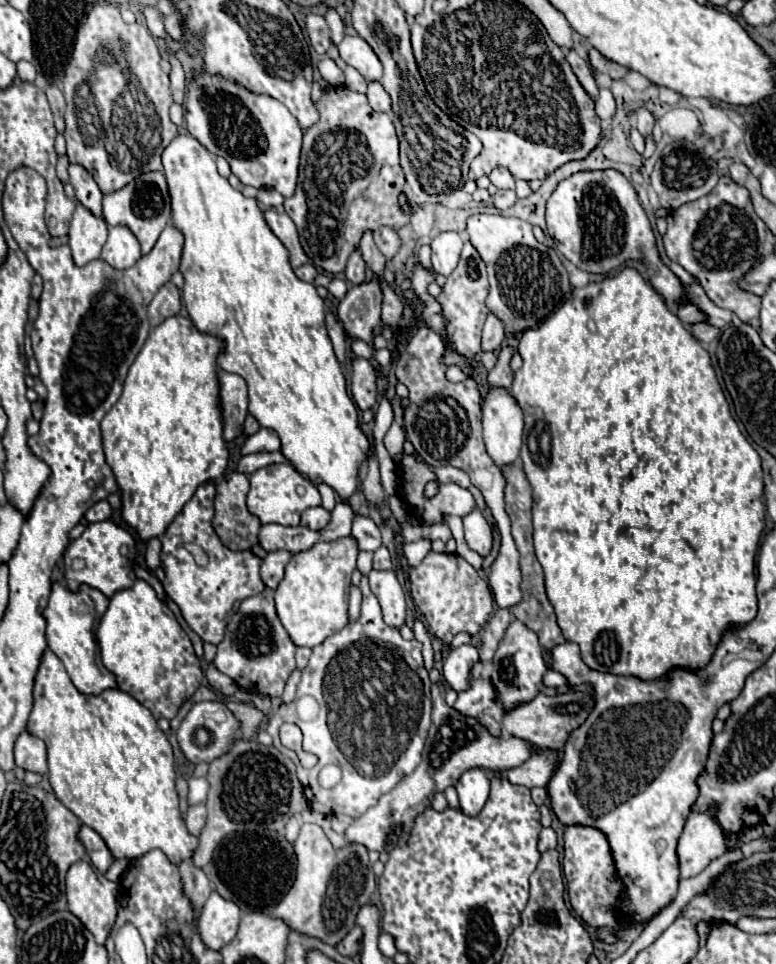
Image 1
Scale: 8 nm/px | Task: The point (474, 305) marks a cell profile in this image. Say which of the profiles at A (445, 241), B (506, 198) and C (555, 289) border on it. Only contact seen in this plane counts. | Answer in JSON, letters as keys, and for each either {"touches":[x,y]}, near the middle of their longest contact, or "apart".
{"A":{"touches":[459,257]},"B":"apart","C":{"touches":[486,270]}}

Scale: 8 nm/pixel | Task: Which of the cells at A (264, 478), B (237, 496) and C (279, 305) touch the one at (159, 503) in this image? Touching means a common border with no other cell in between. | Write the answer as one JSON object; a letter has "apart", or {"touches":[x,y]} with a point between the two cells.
{"A":"apart","B":{"touches":[221,477]},"C":{"touches":[208,334]}}

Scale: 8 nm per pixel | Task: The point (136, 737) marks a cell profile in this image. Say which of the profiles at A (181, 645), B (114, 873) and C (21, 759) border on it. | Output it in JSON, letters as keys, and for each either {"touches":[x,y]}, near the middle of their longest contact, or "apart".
{"A":{"touches":[138,702]},"B":{"touches":[123,859]},"C":{"touches":[45,747]}}

